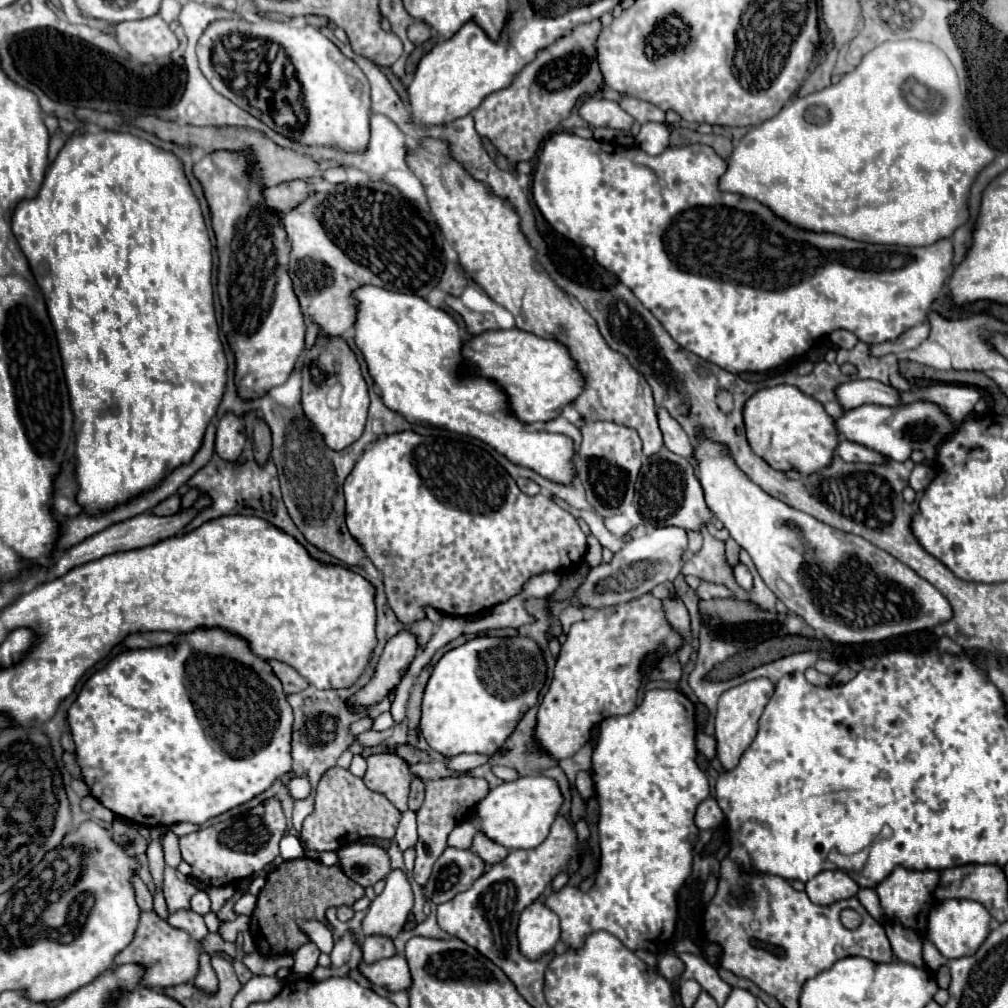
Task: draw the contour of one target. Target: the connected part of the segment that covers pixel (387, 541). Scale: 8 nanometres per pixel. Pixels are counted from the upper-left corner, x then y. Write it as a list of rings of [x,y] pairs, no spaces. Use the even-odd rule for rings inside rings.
[[[399,432],[389,434],[385,438],[379,438],[373,446],[369,446],[361,460],[357,460],[353,472],[345,480],[345,500],[347,500],[347,526],[355,540],[363,546],[363,550],[369,554],[371,562],[383,572],[385,578],[385,592],[389,598],[389,604],[397,618],[405,624],[411,624],[415,620],[425,618],[423,608],[433,606],[439,612],[451,614],[451,616],[471,616],[479,612],[487,612],[499,602],[507,602],[509,598],[517,596],[523,590],[523,584],[537,574],[543,572],[569,572],[577,568],[583,562],[583,556],[587,552],[587,536],[579,528],[579,522],[563,508],[559,508],[551,498],[547,496],[525,496],[515,480],[503,470],[503,466],[481,446],[461,440],[461,438],[441,438],[441,436],[421,436],[417,432]]]

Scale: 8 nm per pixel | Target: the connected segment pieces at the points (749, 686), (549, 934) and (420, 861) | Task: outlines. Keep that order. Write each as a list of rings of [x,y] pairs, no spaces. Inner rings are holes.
[[[755,678],[743,682],[735,688],[729,688],[719,698],[717,718],[715,718],[715,738],[717,738],[717,758],[721,760],[725,770],[733,770],[741,758],[741,754],[749,748],[757,734],[757,720],[769,702],[769,694],[773,694],[773,682],[767,678]]]
[[[535,900],[523,910],[519,920],[519,948],[527,958],[535,960],[553,950],[559,932],[559,916],[543,900]]]
[[[465,774],[451,776],[451,778],[439,778],[439,780],[427,780],[425,782],[425,802],[417,810],[417,828],[419,828],[419,840],[417,840],[417,860],[415,860],[415,882],[425,886],[431,874],[431,868],[435,860],[443,854],[447,848],[447,836],[449,832],[463,820],[463,816],[469,816],[471,808],[487,796],[489,786],[483,778],[469,778]]]

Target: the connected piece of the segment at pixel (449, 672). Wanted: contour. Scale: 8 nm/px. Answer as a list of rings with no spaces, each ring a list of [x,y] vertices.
[[[521,634],[509,638],[477,636],[445,652],[437,666],[433,668],[421,704],[421,736],[433,750],[445,756],[455,756],[463,752],[493,754],[511,736],[523,714],[537,704],[537,696],[545,686],[545,678],[547,662],[533,638]]]

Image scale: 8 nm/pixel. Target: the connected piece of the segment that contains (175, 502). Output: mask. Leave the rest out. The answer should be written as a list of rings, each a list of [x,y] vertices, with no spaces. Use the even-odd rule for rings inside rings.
[[[169,496],[167,500],[163,500],[163,502],[159,502],[153,510],[151,510],[151,514],[155,514],[155,516],[171,516],[171,514],[177,514],[179,512],[179,496]]]

